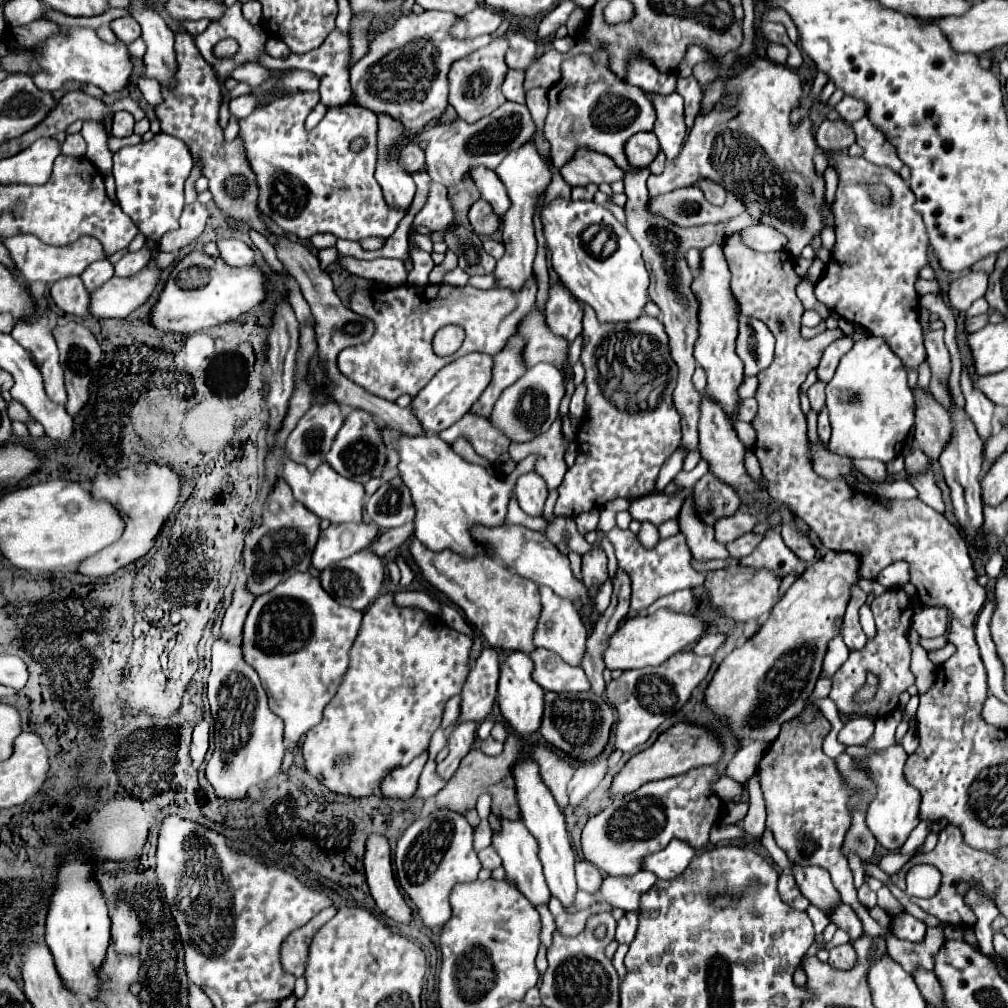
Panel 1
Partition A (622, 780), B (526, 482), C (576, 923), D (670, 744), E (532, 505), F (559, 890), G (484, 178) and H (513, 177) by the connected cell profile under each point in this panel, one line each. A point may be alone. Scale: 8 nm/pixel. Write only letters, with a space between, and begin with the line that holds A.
A D
B E
C
F
G
H

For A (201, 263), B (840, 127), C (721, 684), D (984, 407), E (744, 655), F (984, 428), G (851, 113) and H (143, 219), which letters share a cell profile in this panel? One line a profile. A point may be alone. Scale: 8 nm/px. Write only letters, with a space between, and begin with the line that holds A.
A
B
C E
D F
G
H

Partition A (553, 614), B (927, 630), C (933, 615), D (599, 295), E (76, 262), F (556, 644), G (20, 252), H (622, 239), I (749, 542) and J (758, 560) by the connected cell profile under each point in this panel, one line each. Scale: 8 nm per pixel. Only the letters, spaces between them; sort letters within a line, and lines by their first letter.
A F
B C
D H
E G
I
J

